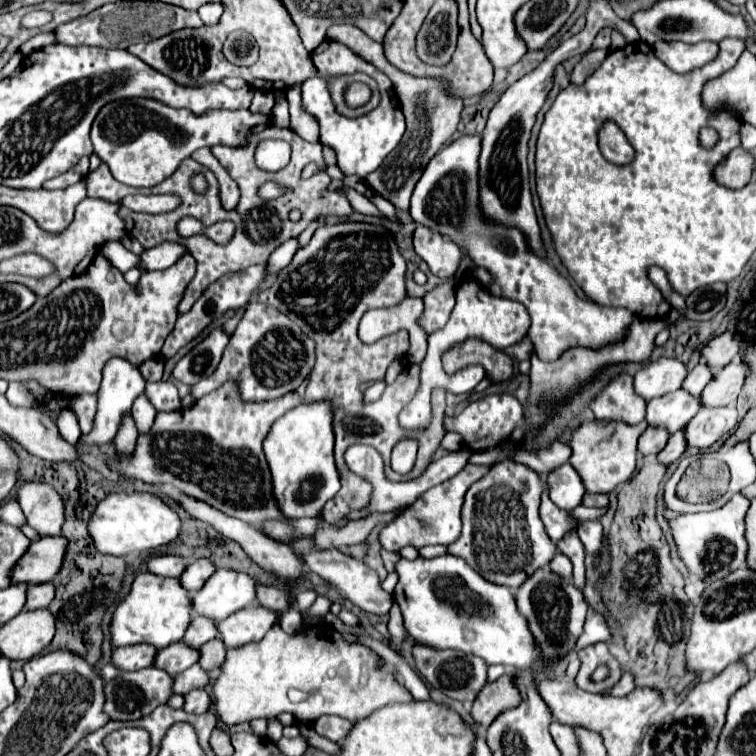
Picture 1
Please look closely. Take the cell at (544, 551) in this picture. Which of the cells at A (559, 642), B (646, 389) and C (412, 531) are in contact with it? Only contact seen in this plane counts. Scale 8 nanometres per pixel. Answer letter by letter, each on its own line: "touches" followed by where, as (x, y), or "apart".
A: touches (532, 574)
B: apart
C: touches (463, 502)

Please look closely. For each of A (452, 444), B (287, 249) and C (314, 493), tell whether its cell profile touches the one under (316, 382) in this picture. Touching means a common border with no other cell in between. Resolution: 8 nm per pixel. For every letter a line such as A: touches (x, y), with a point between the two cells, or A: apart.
A: touches (442, 439)
B: touches (287, 264)
C: touches (333, 450)

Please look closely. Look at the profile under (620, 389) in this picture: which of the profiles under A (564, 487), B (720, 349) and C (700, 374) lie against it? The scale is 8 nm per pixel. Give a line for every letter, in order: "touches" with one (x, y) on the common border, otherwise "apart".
A: apart
B: apart
C: apart

